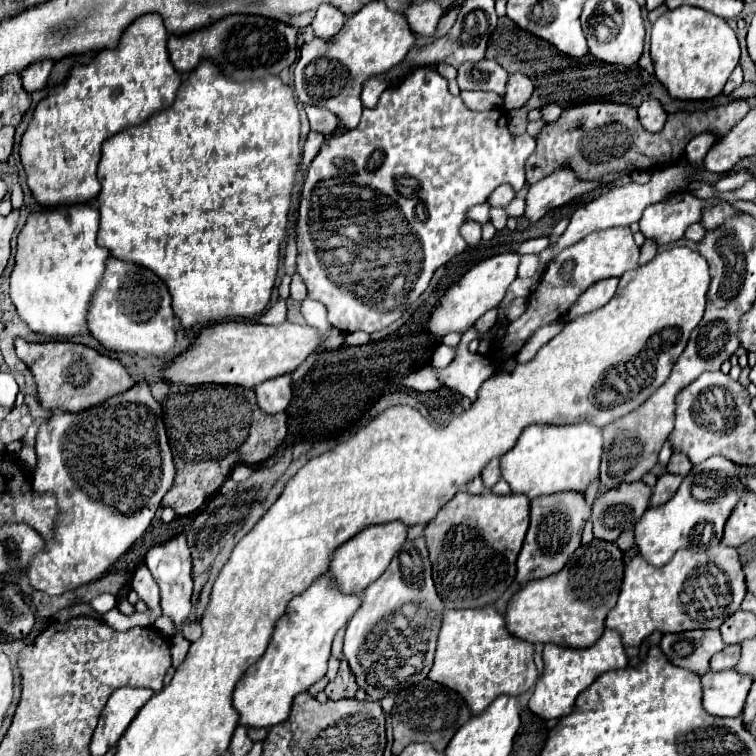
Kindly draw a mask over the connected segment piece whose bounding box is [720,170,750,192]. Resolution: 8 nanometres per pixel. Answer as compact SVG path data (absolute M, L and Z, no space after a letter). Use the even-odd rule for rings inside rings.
M736 172L736 174L728 174L728 176L722 176L720 180L722 180L722 186L726 188L726 192L730 192L730 190L734 190L734 188L738 188L738 186L742 186L746 180L750 178L750 174L748 172Z

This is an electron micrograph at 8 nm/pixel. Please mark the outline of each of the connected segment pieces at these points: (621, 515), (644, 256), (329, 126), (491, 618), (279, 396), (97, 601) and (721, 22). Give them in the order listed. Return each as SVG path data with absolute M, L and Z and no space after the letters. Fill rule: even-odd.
M644 482L624 484L608 490L592 504L594 536L614 542L624 530L632 530L648 510L652 488Z
M646 240L646 242L642 244L642 250L640 250L640 264L650 262L654 256L656 256L656 242Z
M306 106L306 114L308 114L308 120L310 120L310 128L324 134L324 136L330 136L338 126L338 118L330 110Z
M496 608L444 610L434 666L428 678L456 690L468 702L472 712L480 714L490 706L496 694L520 696L536 682L538 672L532 656L532 644L510 634L504 626L504 616L498 614Z
M278 376L270 382L262 382L254 388L256 392L256 402L258 408L264 414L276 414L284 412L290 398L292 398L292 388L290 388L290 376Z
M100 594L100 596L92 598L90 606L92 606L94 612L104 614L104 612L108 612L108 610L112 610L116 606L116 596L112 596L112 594Z
M678 6L666 10L654 24L650 34L650 56L656 78L678 100L706 100L722 92L732 70L740 60L736 32L724 18L694 6Z

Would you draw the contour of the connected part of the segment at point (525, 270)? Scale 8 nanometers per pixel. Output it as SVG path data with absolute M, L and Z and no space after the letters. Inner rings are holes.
M530 254L530 256L522 256L522 262L520 262L520 268L518 268L518 278L528 278L536 272L538 268L538 262L536 262L536 256Z

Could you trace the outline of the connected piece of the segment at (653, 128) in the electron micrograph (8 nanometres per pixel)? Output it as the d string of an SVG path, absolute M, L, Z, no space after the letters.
M646 100L640 104L638 108L638 114L640 114L640 122L642 126L648 130L648 132L658 132L664 128L666 124L666 110L662 108L662 104L658 100Z

